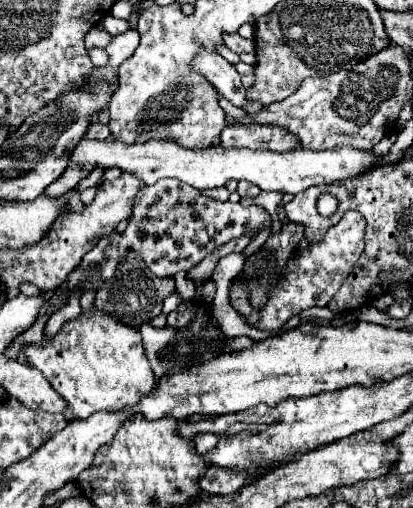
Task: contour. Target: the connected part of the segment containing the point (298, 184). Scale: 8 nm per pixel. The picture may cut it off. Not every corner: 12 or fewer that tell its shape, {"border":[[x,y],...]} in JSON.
{"border":[[83,139],[71,163],[119,167],[147,185],[249,181],[297,195],[361,177],[385,155],[341,147],[195,151],[159,139]]}

